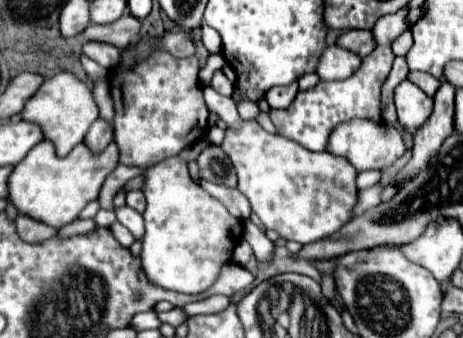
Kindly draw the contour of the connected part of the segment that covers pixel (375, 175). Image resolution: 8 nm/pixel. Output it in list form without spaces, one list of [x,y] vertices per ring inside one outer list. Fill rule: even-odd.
[[[361,171],[359,177],[357,177],[357,187],[359,189],[367,189],[367,187],[373,187],[375,183],[379,183],[381,179],[381,171]]]

